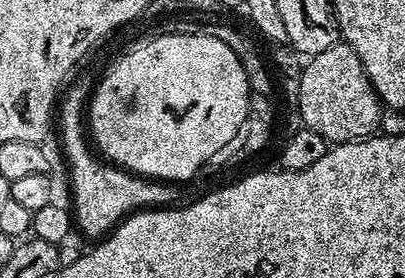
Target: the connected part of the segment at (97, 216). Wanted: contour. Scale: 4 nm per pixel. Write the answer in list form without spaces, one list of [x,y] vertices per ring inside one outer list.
[[[63,106],[59,110],[59,118],[61,114],[61,126],[69,133],[63,140],[63,150],[73,150],[73,161],[70,162],[67,171],[73,177],[73,206],[71,205],[71,210],[75,215],[76,225],[82,226],[85,230],[108,231],[130,212],[148,207],[152,203],[149,201],[153,198],[153,190],[149,186],[144,186],[136,178],[138,177],[136,173],[130,172],[120,165],[104,166],[104,161],[100,157],[93,162],[85,162],[85,152],[89,148],[87,138],[85,140],[81,135],[80,128],[77,127],[77,122],[73,119],[72,108]]]

